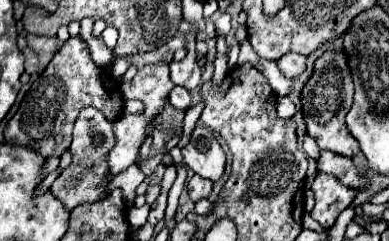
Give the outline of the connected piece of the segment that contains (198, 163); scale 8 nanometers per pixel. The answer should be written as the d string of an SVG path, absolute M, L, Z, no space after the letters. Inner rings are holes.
M195 127L189 143L181 149L183 163L201 177L217 181L225 167L225 155L217 137L207 127Z

